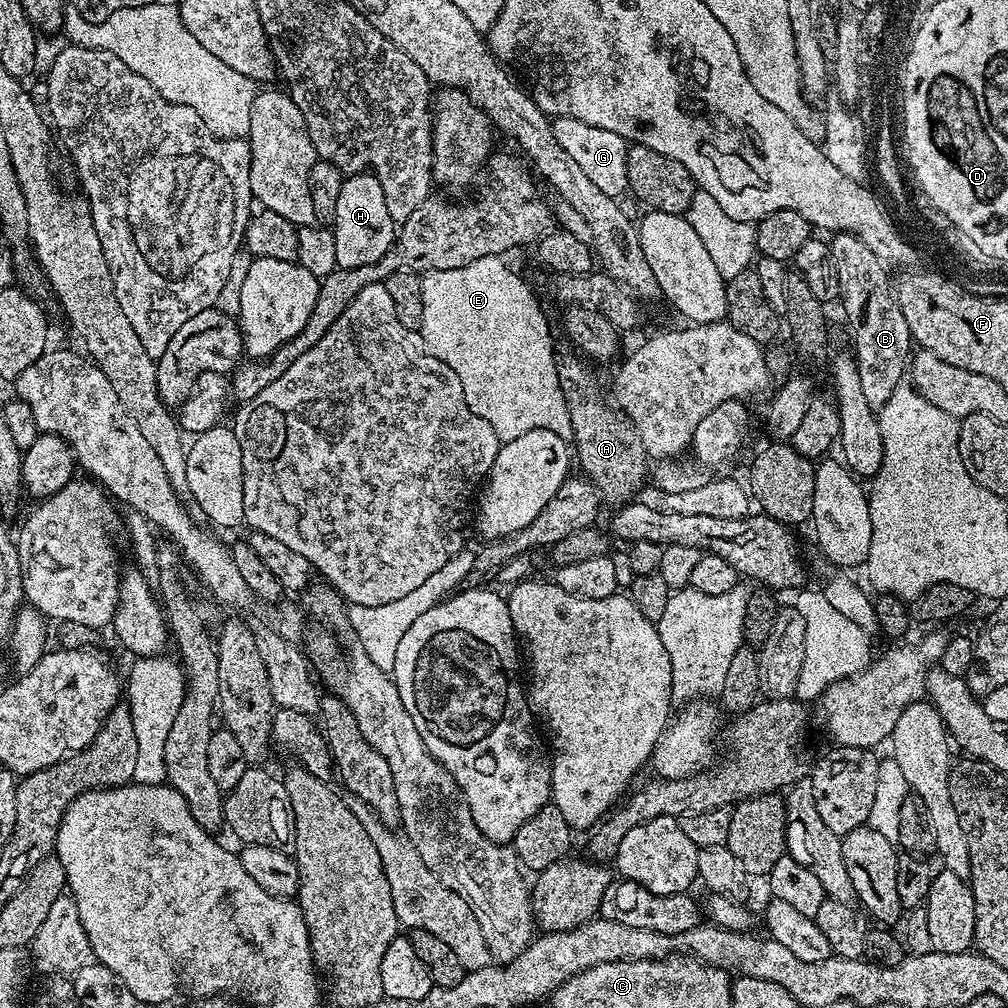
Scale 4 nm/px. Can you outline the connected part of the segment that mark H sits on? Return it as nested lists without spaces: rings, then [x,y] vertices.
[[[375,174],[356,175],[360,176],[349,175],[345,179],[342,194],[338,194],[334,221],[337,268],[357,268],[378,262],[392,249],[398,235],[398,224],[392,221],[394,212],[384,196],[380,177]]]

